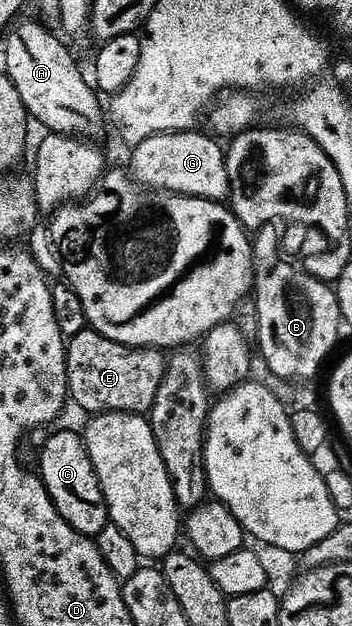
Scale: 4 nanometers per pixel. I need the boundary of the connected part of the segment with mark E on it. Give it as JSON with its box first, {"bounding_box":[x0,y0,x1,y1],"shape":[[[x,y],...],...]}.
{"bounding_box":[66,330,167,413],"shape":[[[84,330],[66,339],[66,389],[69,398],[85,413],[101,413],[103,411],[149,412],[156,397],[156,389],[160,389],[160,381],[166,372],[167,356],[156,347],[129,347],[123,343],[112,341],[100,333]]]}

